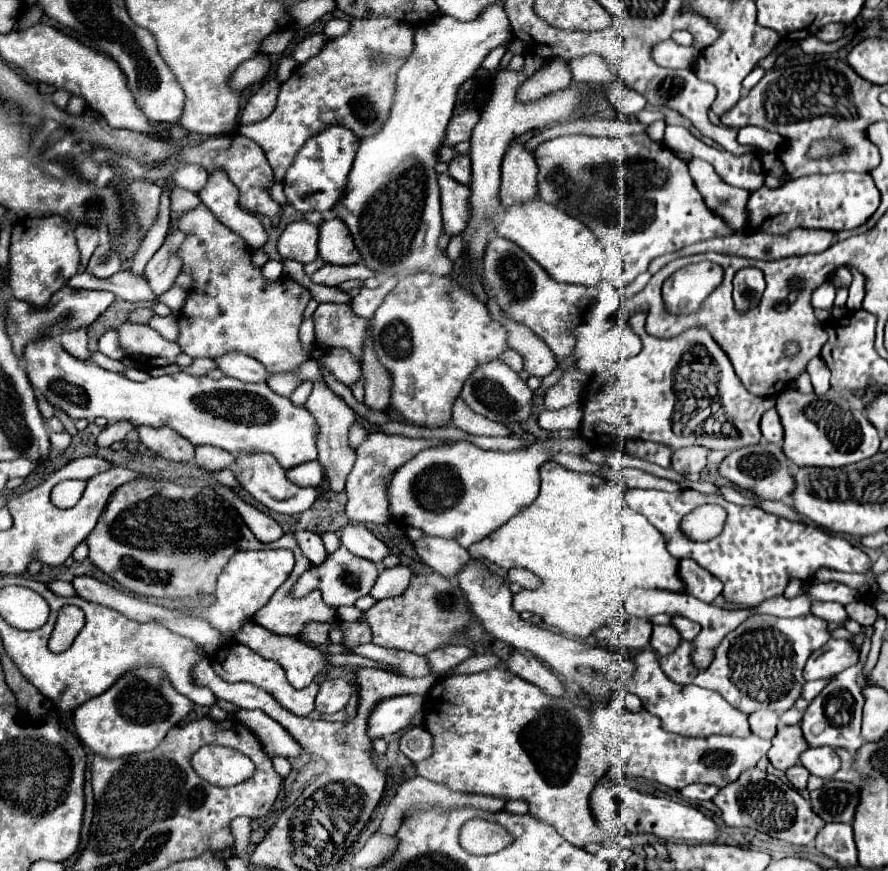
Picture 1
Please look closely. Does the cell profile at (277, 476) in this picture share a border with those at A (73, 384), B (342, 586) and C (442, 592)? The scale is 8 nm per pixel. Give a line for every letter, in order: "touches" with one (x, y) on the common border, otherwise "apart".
A: touches (267, 453)
B: apart
C: apart

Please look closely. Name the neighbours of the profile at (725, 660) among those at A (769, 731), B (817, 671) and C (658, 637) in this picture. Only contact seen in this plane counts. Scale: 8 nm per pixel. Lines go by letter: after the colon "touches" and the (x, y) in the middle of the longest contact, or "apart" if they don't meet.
A: touches (765, 709)
B: touches (809, 656)
C: touches (673, 652)

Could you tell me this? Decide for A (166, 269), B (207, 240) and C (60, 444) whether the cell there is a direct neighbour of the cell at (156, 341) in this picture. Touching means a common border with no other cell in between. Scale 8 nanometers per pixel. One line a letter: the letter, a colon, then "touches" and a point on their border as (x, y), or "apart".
A: apart
B: touches (179, 346)
C: apart

